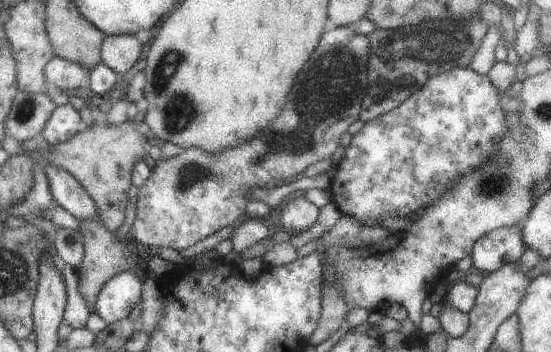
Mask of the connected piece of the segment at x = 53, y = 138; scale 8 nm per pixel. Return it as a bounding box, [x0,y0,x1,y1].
[40,103,83,143]

